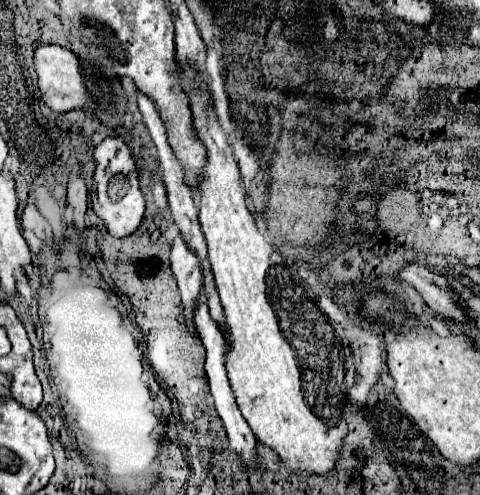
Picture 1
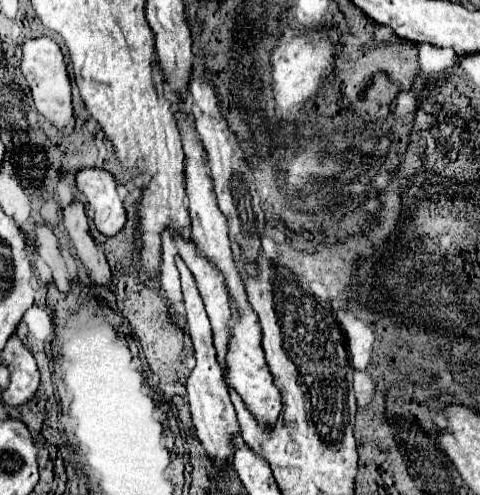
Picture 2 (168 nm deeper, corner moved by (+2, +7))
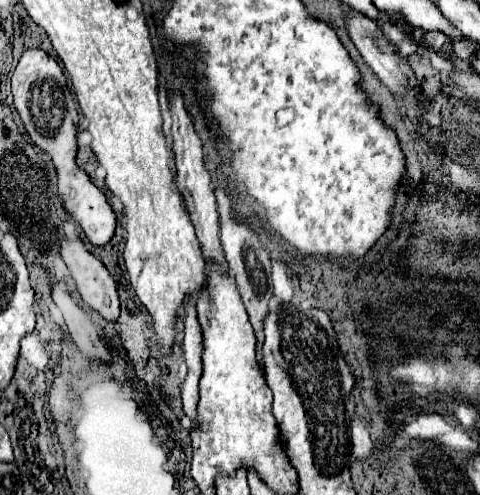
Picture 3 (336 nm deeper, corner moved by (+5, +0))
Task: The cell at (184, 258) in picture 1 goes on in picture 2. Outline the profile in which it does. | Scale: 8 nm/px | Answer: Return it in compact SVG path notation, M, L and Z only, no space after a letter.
M176 255L176 267L178 267L180 277L182 277L182 293L184 293L184 303L186 303L188 333L192 337L194 351L196 351L196 367L194 367L192 375L188 377L188 385L186 385L188 397L190 397L190 411L192 411L196 435L204 443L208 457L214 459L214 463L218 467L224 467L226 459L232 455L230 433L234 433L234 429L238 429L238 421L236 421L236 413L234 413L234 407L232 407L230 397L228 397L228 389L226 389L220 365L216 361L216 351L212 345L212 329L210 329L210 321L206 317L206 311L204 311L202 297L198 293L196 281L194 281L190 269L186 267L186 263L182 261L180 255Z

